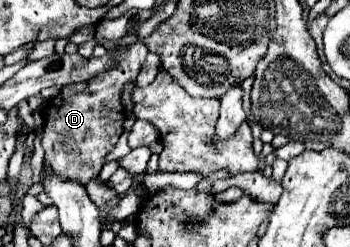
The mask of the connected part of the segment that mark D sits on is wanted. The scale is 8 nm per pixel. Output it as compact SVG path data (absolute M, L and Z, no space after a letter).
M136 43L130 47L120 47L122 59L110 73L102 73L102 77L92 77L82 85L66 85L42 107L44 117L44 135L42 149L44 161L62 177L70 177L72 181L82 181L84 185L98 177L104 165L106 155L118 143L118 137L124 131L124 107L122 107L122 89L126 83L136 81L140 67L148 55L144 43Z

